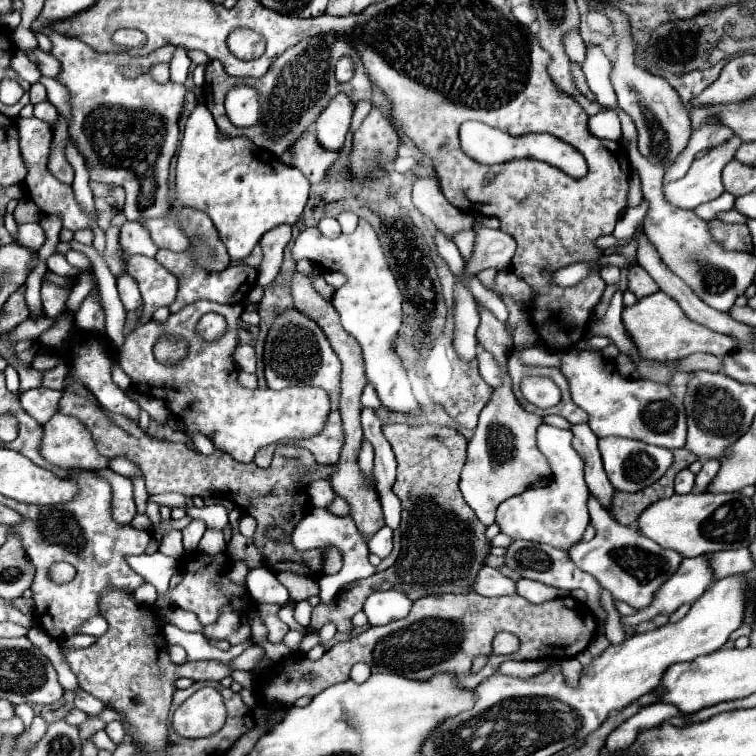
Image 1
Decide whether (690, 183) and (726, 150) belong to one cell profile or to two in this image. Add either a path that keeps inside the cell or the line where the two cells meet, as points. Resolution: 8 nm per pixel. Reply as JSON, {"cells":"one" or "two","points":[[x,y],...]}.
{"cells":"one","points":[[702,176]]}

